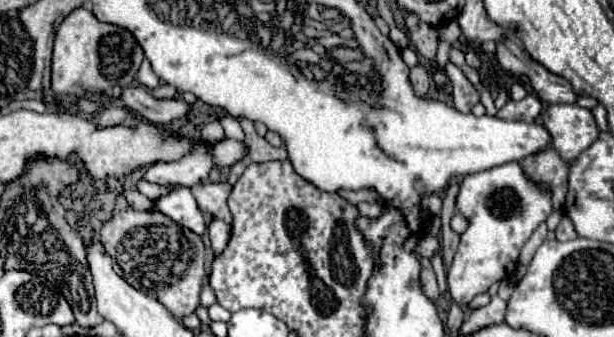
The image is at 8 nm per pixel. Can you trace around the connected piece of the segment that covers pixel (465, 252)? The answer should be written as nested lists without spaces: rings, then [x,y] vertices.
[[[509,162],[467,174],[459,186],[457,210],[469,220],[469,226],[461,234],[453,264],[447,270],[447,286],[451,298],[465,308],[473,296],[487,292],[493,282],[505,280],[515,272],[521,246],[537,224],[551,214],[551,198],[525,178],[517,162]]]

